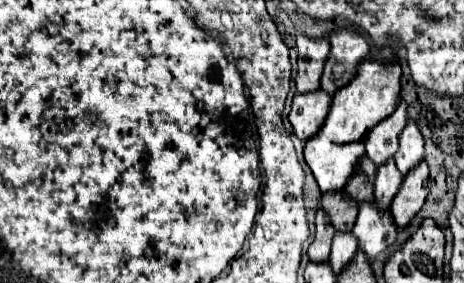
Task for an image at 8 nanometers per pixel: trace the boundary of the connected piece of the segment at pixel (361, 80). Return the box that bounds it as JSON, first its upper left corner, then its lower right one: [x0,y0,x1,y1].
[304,58,400,192]

